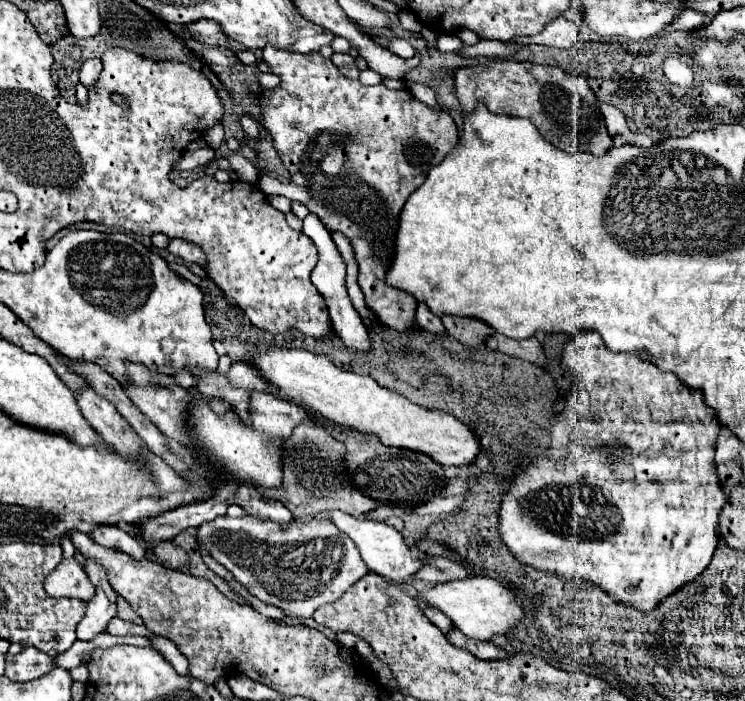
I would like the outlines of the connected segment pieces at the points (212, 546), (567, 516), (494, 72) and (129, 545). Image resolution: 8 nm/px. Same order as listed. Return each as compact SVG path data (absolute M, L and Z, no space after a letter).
M217 516L195 528L197 542L231 576L265 604L277 606L293 616L313 616L317 608L337 600L369 568L353 542L335 528L331 520L313 518L307 524L293 522L289 532L255 516Z
M581 332L579 336L573 336L565 348L563 348L563 368L573 378L572 388L565 396L565 407L561 414L553 420L549 428L549 446L545 456L539 456L525 468L521 474L515 476L513 484L509 486L509 492L501 500L499 508L499 526L497 532L501 536L501 542L507 546L507 550L521 562L541 572L551 572L563 580L577 580L583 578L587 582L593 582L597 588L613 596L617 602L631 606L643 614L655 612L659 604L673 596L677 590L681 590L685 584L693 582L711 562L711 556L719 542L719 516L725 504L725 494L721 492L721 482L713 464L715 454L715 440L719 436L717 420L713 420L713 410L703 402L703 392L693 390L683 380L679 380L675 374L661 372L655 364L641 360L633 354L619 352L613 354L605 346L595 348L595 332Z
M489 60L487 64L459 68L455 72L455 90L465 110L473 110L475 102L483 102L489 112L529 118L551 144L565 152L601 154L611 148L611 136L587 80L557 66Z
M117 526L115 528L97 528L97 532L91 534L93 540L99 544L99 546L105 546L105 548L115 548L119 552L125 552L129 554L131 558L135 560L143 560L147 556L147 550L141 548L141 544L129 536L127 532L119 530Z

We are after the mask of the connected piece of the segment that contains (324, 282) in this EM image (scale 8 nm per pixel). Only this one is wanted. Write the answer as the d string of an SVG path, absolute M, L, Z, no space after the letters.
M309 214L303 220L303 234L309 236L313 240L313 244L317 246L319 262L317 262L317 266L311 272L311 282L315 284L315 288L321 292L321 296L327 302L327 310L329 310L329 316L331 316L333 330L341 336L341 340L345 342L347 348L353 348L353 350L369 350L367 328L365 328L361 316L357 314L357 310L353 308L353 304L351 304L351 300L347 296L347 290L345 290L345 264L343 264L343 260L341 260L341 256L339 256L333 240L331 240L329 230L323 226L323 222L315 214Z

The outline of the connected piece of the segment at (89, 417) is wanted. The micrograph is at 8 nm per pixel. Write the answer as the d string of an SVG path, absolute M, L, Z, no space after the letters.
M91 386L77 390L75 400L81 414L93 426L101 440L109 442L117 452L125 456L137 456L141 452L141 440L131 430L129 422L123 420L123 416L117 412L117 408L113 408L113 404L97 396Z

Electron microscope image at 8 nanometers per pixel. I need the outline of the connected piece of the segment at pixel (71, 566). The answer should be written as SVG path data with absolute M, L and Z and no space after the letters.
M75 558L61 560L61 564L45 578L43 588L51 598L77 598L83 602L89 602L95 594L93 584Z

